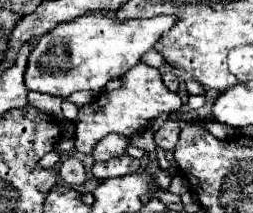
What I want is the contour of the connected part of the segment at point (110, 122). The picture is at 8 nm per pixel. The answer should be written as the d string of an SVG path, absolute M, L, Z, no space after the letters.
M139 63L131 71L127 71L127 75L123 75L121 81L123 81L121 89L101 93L99 99L95 99L95 103L83 105L79 109L79 115L75 119L75 129L77 129L75 149L77 151L91 153L95 143L99 143L99 139L103 139L109 133L119 133L119 135L131 137L133 133L145 129L159 115L179 111L179 107L183 105L181 97L163 85L161 73L143 63Z

